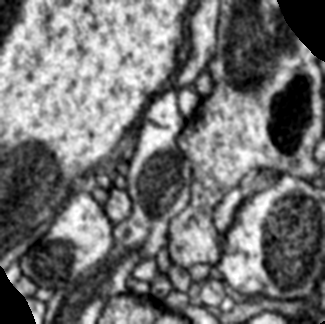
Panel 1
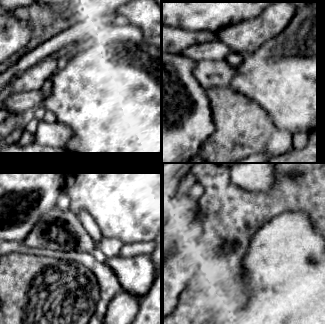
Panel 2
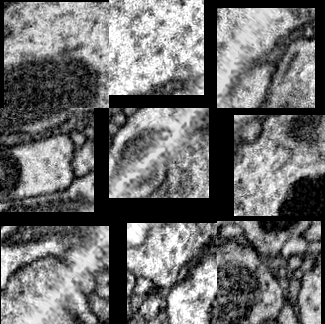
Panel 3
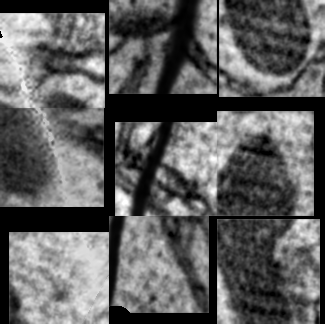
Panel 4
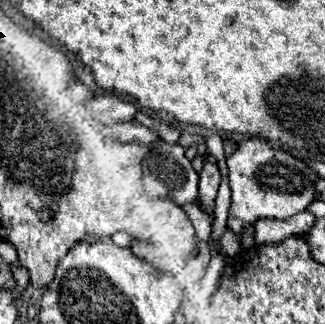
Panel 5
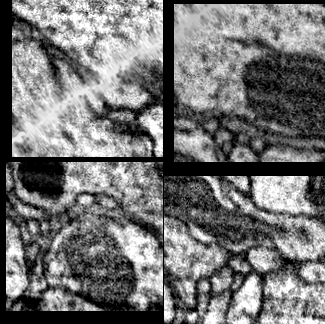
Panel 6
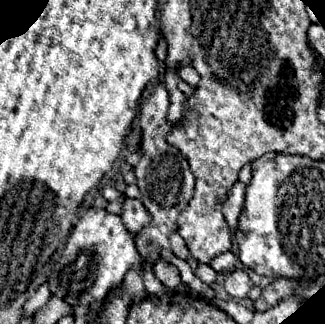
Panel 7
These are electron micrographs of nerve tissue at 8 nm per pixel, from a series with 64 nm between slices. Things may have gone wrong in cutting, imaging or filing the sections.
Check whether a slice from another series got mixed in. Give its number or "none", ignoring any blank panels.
2

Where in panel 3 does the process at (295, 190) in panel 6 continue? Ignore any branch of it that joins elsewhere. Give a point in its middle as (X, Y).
(39, 168)

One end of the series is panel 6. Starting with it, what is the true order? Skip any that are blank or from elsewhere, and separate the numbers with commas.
6, 3, 1, 7, 5, 4

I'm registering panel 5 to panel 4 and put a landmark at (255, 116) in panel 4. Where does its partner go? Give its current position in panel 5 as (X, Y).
(71, 237)

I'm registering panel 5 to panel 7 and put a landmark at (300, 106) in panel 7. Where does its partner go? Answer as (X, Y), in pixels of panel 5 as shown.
(28, 224)

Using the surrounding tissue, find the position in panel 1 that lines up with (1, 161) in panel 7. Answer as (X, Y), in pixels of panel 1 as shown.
(4, 131)

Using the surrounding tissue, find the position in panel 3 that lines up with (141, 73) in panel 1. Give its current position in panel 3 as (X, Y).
(184, 57)

